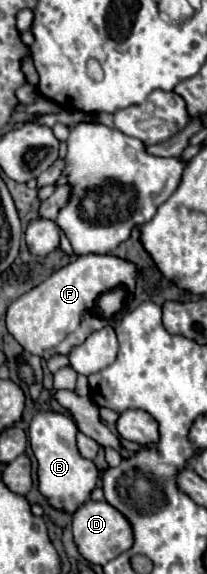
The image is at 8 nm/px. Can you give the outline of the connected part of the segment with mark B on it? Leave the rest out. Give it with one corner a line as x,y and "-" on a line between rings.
38,412
30,424
28,440
38,460
38,490
48,504
62,512
76,512
98,484
98,468
94,462
84,460
76,448
78,428
72,418
58,412

